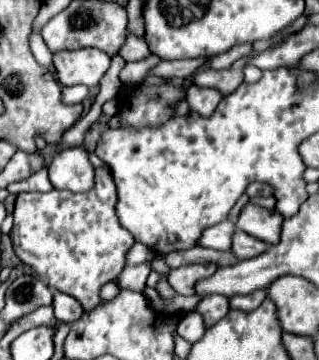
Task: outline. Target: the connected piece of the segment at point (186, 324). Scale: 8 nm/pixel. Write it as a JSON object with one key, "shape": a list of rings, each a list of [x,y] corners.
{"shape":[[[187,313],[187,315],[183,315],[177,333],[179,333],[183,339],[187,339],[189,343],[197,343],[197,341],[203,337],[203,333],[205,333],[203,319],[201,319],[197,313]]]}

